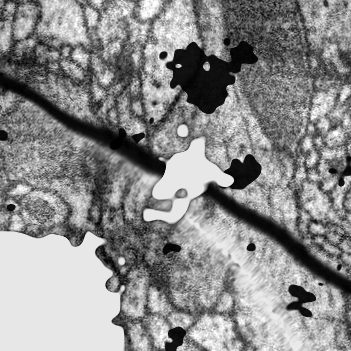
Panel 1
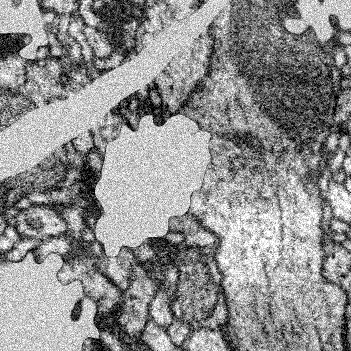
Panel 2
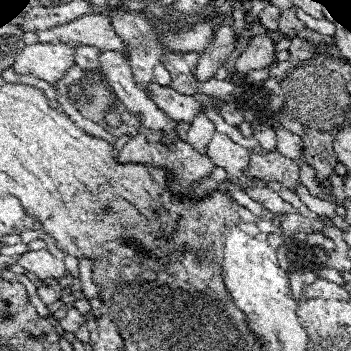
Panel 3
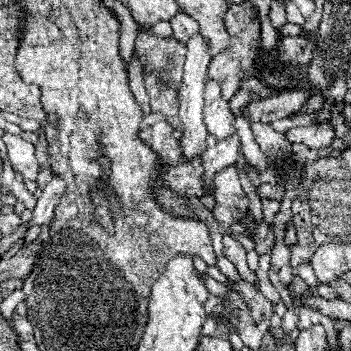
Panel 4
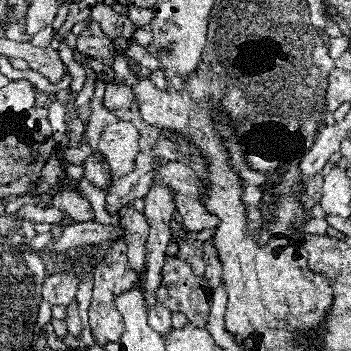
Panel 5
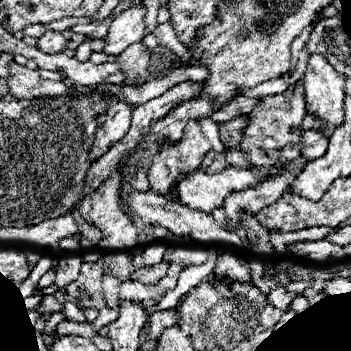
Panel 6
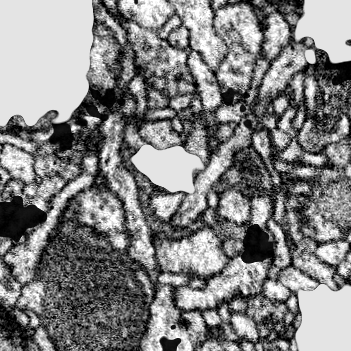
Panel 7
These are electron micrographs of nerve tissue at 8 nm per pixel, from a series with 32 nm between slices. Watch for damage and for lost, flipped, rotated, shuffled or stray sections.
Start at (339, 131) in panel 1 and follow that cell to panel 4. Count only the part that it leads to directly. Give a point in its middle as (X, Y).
(7, 223)

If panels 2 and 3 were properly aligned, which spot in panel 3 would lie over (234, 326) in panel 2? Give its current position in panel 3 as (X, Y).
(42, 98)

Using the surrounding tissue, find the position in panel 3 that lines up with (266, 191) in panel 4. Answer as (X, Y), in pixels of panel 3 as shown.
(255, 130)

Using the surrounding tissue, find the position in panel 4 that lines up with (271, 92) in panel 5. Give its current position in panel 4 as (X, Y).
(90, 260)

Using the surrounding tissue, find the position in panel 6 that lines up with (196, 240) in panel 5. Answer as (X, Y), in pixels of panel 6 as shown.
(218, 136)

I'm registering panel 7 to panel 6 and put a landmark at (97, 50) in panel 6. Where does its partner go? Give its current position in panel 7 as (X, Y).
(23, 187)

